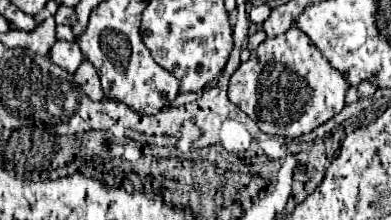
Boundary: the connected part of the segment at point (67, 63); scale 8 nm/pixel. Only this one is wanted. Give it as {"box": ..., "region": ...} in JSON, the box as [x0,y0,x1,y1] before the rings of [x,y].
{"box":[50,40,84,72],"region":[[[56,40],[54,46],[50,48],[50,60],[68,72],[74,72],[80,66],[80,62],[84,60],[84,56],[76,42]]]}

